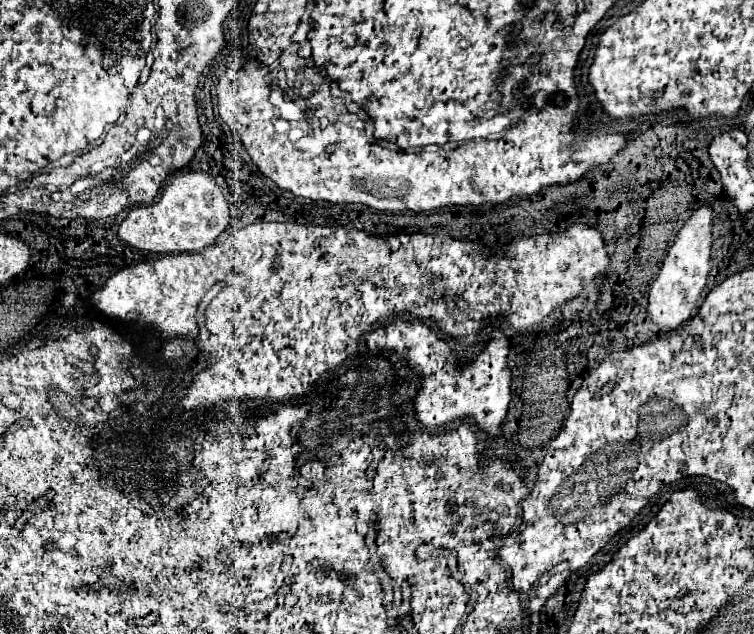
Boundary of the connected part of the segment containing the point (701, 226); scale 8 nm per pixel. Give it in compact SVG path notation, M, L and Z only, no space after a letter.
M696 204L692 208L690 218L674 236L672 246L662 262L662 268L652 284L648 296L648 318L664 330L674 330L682 322L686 322L698 306L700 294L706 286L706 278L710 272L710 246L712 246L712 224L714 212L706 204Z

